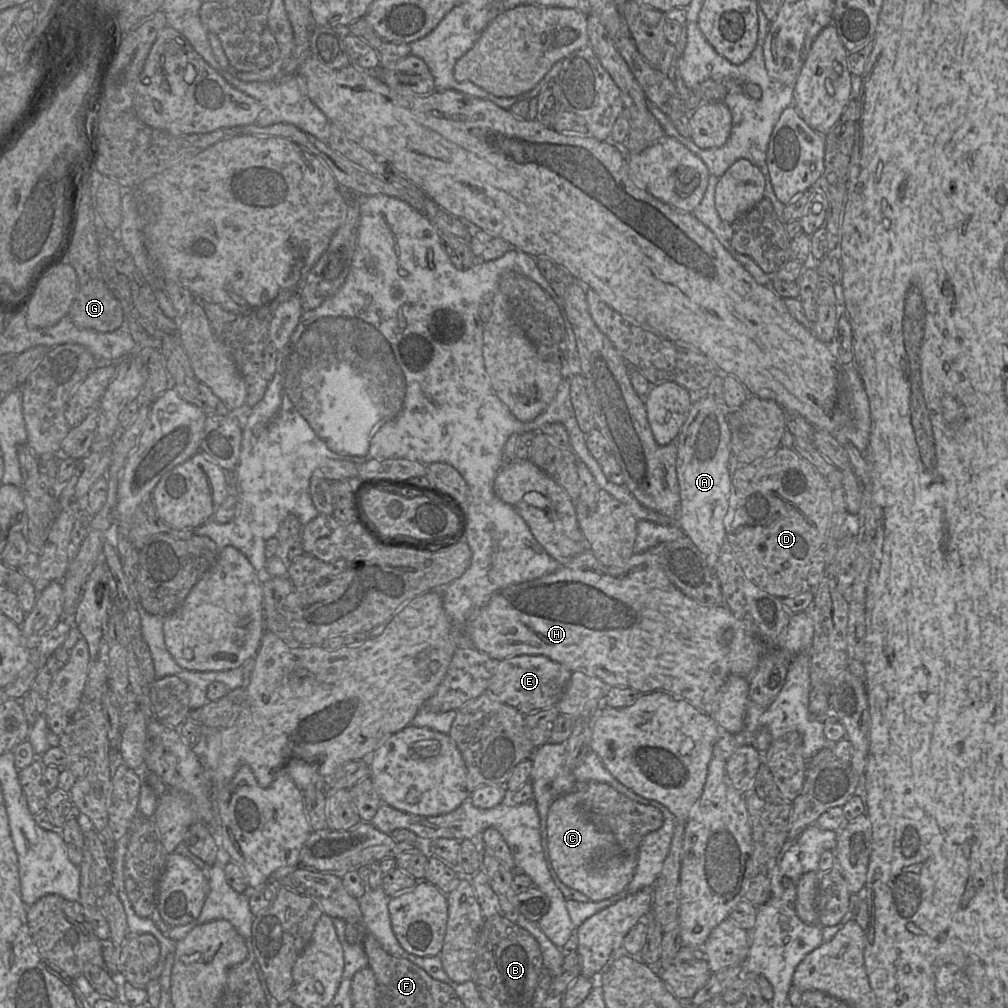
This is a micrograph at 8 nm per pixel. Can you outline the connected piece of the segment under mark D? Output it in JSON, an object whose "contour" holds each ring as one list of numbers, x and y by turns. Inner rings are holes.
{"contour":[[780,445,769,455,750,464,741,464,731,477,731,493,729,498,728,512,724,518,726,530,726,548,729,549,739,565,741,566,746,577,758,586,760,589,778,598,788,598,796,596,808,590,808,574,812,567,813,558,818,551,824,547,828,532,832,523,833,501,832,490,818,470,810,464,805,458,794,450]]}

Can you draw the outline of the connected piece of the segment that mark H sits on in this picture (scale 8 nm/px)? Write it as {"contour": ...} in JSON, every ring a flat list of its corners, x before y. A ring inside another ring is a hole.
{"contour":[[659,543,643,553,634,553,625,564,619,567,609,567,601,564,591,549,587,549,550,574,496,591,486,604,474,609,469,614,467,633,473,646,495,661,520,655,543,655,562,664,571,672,582,672,588,676,597,677,610,687,631,687,642,694,651,692,668,693,676,699,686,700,709,716,714,711,716,701,719,699,719,692,728,677,739,675,749,679,764,653,763,644,754,631,738,619,725,604,704,606,685,596,672,584,667,575,667,543]]}

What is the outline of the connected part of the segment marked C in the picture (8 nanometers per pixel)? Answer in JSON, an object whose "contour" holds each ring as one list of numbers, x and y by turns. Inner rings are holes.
{"contour":[[571,792,557,798,549,807,547,815,547,843,552,866,559,879,569,888,598,902,622,892,633,879,638,865,637,854,623,854,609,831,600,830,581,808,580,794],[606,846,612,854,604,863,592,864,594,851]]}

